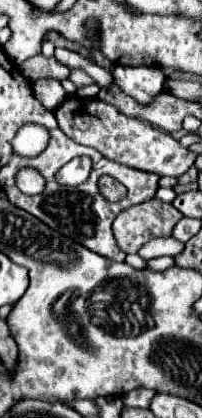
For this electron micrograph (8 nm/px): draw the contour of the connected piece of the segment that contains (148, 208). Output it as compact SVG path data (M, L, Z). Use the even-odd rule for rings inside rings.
M158 198L132 206L114 220L114 236L126 254L134 254L140 246L158 236L172 236L172 228L182 214Z

